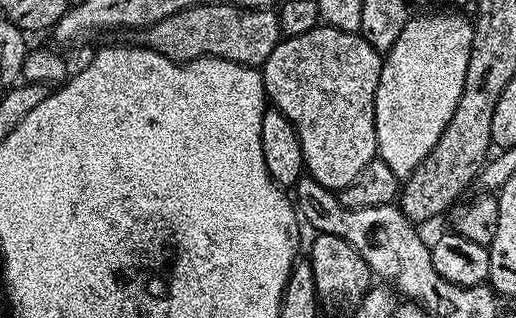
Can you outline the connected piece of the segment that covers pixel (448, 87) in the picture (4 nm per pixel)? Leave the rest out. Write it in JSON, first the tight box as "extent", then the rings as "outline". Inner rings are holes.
{"extent":[375,17,472,179],"outline":[[[463,17],[411,19],[383,57],[375,96],[377,155],[400,179],[410,177],[425,155],[433,151],[457,107],[457,99],[461,99],[472,28],[472,22]]]}

